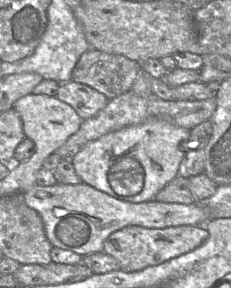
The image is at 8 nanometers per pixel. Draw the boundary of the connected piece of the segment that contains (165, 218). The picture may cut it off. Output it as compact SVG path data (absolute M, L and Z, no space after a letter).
M83 182L77 185L60 183L52 186L35 185L21 195L26 204L41 216L51 245L82 257L103 252L105 240L115 231L128 226L166 228L204 225L212 218L210 209L199 202L189 205L156 200L132 203L116 199Z

